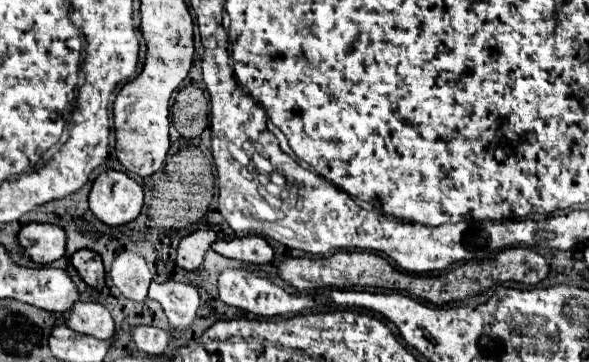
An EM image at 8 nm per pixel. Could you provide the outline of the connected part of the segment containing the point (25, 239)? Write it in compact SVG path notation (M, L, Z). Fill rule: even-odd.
M28 222L20 228L16 238L22 254L36 264L50 264L64 256L66 234L58 226Z

